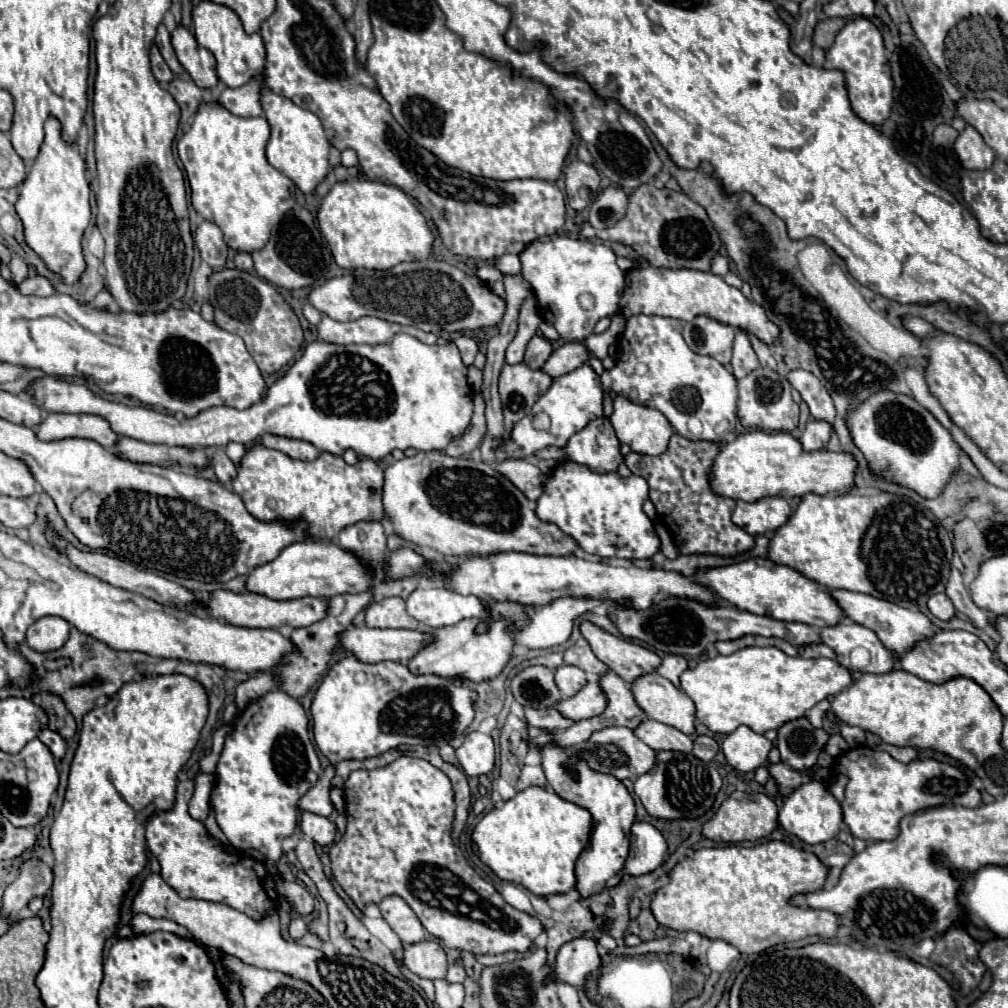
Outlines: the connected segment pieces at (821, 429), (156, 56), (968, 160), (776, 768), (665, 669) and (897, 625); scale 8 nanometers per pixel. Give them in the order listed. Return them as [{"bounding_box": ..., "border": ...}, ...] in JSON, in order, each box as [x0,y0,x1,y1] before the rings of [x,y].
[{"bounding_box":[799,419,831,451],"border":[[[809,419],[805,431],[799,437],[799,443],[803,445],[803,451],[821,451],[827,447],[831,437],[831,425],[823,421]]]},{"bounding_box":[151,45,173,85],"border":[[[155,45],[151,47],[151,69],[153,69],[153,75],[157,77],[157,81],[159,81],[161,85],[167,85],[167,83],[173,79],[171,69],[169,69],[167,63],[163,61],[163,57],[161,57],[161,53],[159,53],[159,49],[157,49]]]},{"bounding_box":[955,125,995,171],"border":[[[967,125],[959,133],[959,137],[955,141],[955,153],[965,169],[983,171],[983,169],[991,167],[991,163],[995,161],[993,149],[983,141],[981,133],[971,125]]]},{"bounding_box":[769,763,803,795],"border":[[[775,763],[769,767],[771,777],[777,781],[777,787],[783,795],[791,795],[793,789],[797,789],[803,783],[803,773],[787,767],[785,763]]]},{"bounding_box":[655,655,687,687],"border":[[[665,655],[661,665],[655,669],[657,673],[661,673],[665,679],[669,679],[675,687],[679,685],[679,675],[687,669],[687,661],[681,655]]]},{"bounding_box":[833,589,935,655],"border":[[[843,589],[833,591],[833,597],[839,601],[845,617],[849,617],[851,621],[865,625],[871,631],[875,631],[877,637],[883,641],[883,645],[887,649],[895,651],[897,655],[911,651],[911,647],[915,647],[915,643],[921,643],[923,639],[931,639],[931,635],[935,635],[931,619],[927,615],[923,615],[921,611],[911,611],[911,609],[899,607],[899,605],[885,601],[885,599],[877,599],[877,597],[853,593],[853,591],[843,591]]]}]

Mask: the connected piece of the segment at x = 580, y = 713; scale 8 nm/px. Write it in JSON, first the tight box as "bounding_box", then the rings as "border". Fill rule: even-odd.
{"bounding_box":[555,681,607,721],"border":[[[587,681],[581,691],[577,691],[573,697],[561,699],[555,709],[571,719],[571,721],[581,721],[581,719],[591,719],[595,715],[601,715],[607,707],[607,699],[599,687],[597,681]]]}

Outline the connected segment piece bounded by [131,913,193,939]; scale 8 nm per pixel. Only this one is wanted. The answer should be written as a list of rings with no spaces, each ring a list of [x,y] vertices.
[[[135,915],[133,921],[131,921],[131,927],[135,933],[153,933],[153,931],[169,931],[169,933],[175,933],[175,935],[181,935],[185,939],[191,939],[193,935],[179,923],[171,921],[171,919],[153,919],[149,915]]]

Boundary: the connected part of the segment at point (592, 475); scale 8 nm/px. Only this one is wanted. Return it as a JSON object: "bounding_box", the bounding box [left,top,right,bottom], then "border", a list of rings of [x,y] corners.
{"bounding_box":[537,461,659,561],"border":[[[567,461],[553,469],[547,477],[545,491],[537,501],[537,517],[557,525],[565,535],[573,537],[585,553],[595,553],[601,559],[641,559],[647,561],[659,551],[659,537],[653,521],[643,513],[643,503],[649,499],[649,485],[639,475],[621,477],[619,473],[599,475],[589,467]]]}

